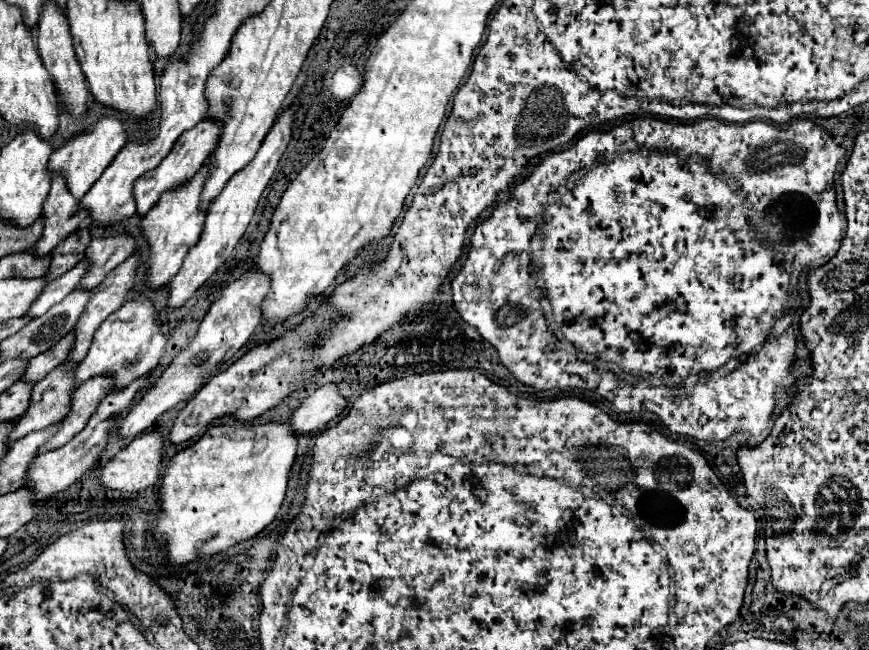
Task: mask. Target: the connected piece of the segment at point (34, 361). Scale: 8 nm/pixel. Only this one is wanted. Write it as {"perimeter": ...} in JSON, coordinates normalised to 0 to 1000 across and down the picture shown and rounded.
{"perimeter":[[[54,538],[54,542],[52,542],[52,554],[49,554],[47,545],[40,548],[40,551],[36,551],[36,554],[33,554],[33,563],[31,563],[31,572],[26,572],[24,585],[40,591],[40,588],[45,588],[49,578],[54,578],[54,572],[59,572],[61,566],[66,566],[70,557],[61,554],[59,545],[61,545],[61,542]]]}

